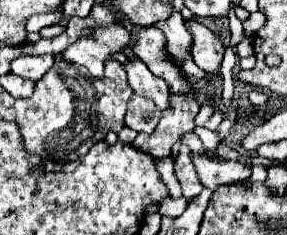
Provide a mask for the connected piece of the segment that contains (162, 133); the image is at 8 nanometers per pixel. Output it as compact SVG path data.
M192 95L170 97L172 111L166 111L152 135L138 133L138 137L132 141L136 149L142 149L154 157L170 157L172 145L188 131L194 131L194 117L200 111L198 101L194 101Z

